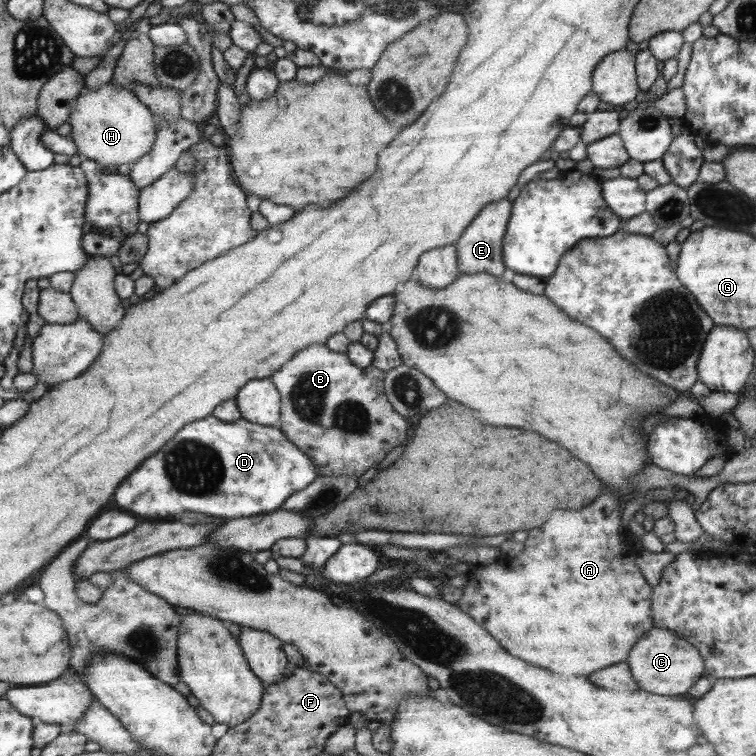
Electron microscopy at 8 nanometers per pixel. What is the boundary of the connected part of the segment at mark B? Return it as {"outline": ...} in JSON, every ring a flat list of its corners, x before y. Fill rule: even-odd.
{"outline":[[313,344,304,348,270,380,277,388,282,388,282,425,285,436,315,462,319,476,339,478,340,476,364,475,364,470,372,468,402,442,406,442,408,422,406,417,394,412,384,390,386,372,373,364,362,368,355,365,346,353,334,352,326,344]]}

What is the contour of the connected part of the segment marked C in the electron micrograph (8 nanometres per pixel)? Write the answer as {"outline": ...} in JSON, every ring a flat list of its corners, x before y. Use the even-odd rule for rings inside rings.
{"outline":[[657,626,642,635,636,648,630,651,626,662,629,664,630,672,633,673,634,680,641,685,641,689,658,693,660,696,684,697,705,672,704,658,695,645,690,644,685,637,679,637,677,633]]}

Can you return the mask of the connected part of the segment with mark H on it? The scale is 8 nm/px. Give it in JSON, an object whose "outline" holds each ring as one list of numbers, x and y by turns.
{"outline":[[112,81,85,90,73,104,72,110,68,120,71,137,82,159,98,161,102,166,132,165,150,154,154,142,157,142,158,126,153,112,130,88,120,87]]}

